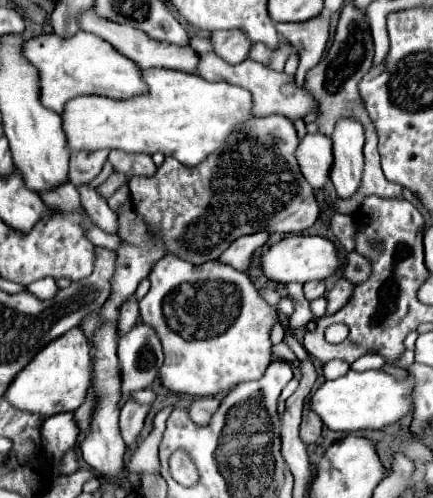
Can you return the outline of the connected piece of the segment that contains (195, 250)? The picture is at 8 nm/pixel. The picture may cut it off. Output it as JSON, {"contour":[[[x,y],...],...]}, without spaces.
{"contour":[[[255,117],[243,129],[239,129],[223,149],[203,161],[203,165],[185,167],[177,159],[167,157],[163,165],[157,167],[153,177],[133,177],[129,181],[133,207],[141,219],[145,219],[159,231],[163,245],[157,247],[155,243],[151,243],[147,247],[135,247],[127,245],[125,241],[121,243],[121,247],[117,249],[113,291],[107,301],[107,317],[115,317],[115,309],[119,309],[119,305],[123,305],[123,301],[131,293],[135,293],[139,281],[149,275],[151,263],[163,257],[165,251],[171,251],[185,261],[191,261],[193,265],[201,265],[205,261],[215,261],[215,257],[219,257],[219,253],[223,253],[223,249],[227,249],[227,245],[231,245],[231,241],[241,235],[257,231],[299,233],[309,229],[319,219],[319,203],[315,199],[315,189],[303,179],[303,173],[299,169],[295,157],[297,145],[299,137],[293,121],[287,121],[287,117]]]}

